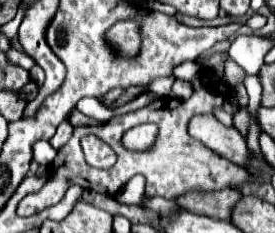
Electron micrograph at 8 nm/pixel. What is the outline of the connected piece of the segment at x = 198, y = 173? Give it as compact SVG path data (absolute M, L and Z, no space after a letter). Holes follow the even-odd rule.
M207 71L195 81L195 91L193 91L193 95L187 101L179 101L179 99L155 99L147 107L141 107L141 109L131 111L131 113L125 113L125 115L115 115L113 119L109 119L103 125L75 127L71 141L57 151L57 157L55 157L53 167L51 167L53 179L49 179L49 183L45 183L45 187L41 191L25 195L21 199L21 203L19 203L19 207L17 207L17 213L21 217L29 217L29 215L35 215L37 211L43 211L49 205L59 203L61 197L65 195L67 179L71 183L77 183L83 189L93 189L97 193L115 197L115 195L119 195L119 191L125 187L125 183L133 175L141 173L147 179L147 197L161 195L165 199L179 199L179 197L183 197L183 195L187 195L191 191L209 193L209 191L221 191L221 189L231 187L231 185L241 187L241 185L253 181L255 175L251 175L245 167L239 167L239 165L231 163L229 159L217 155L215 151L211 151L209 147L205 147L203 143L199 143L197 139L193 139L189 135L189 131L187 131L189 121L197 113L211 113L213 115L215 109L223 105L221 95L217 91L213 91L213 89L207 87L209 75L206 74L210 73ZM147 121L159 125L159 137L157 137L157 143L155 143L153 151L151 153L125 151L121 147L121 143L119 143L123 131L129 129L129 127L133 127L133 125L137 125L137 123L147 123ZM89 133L101 137L117 153L117 163L111 169L95 169L95 167L87 165L79 141L81 141L83 135L89 135Z

